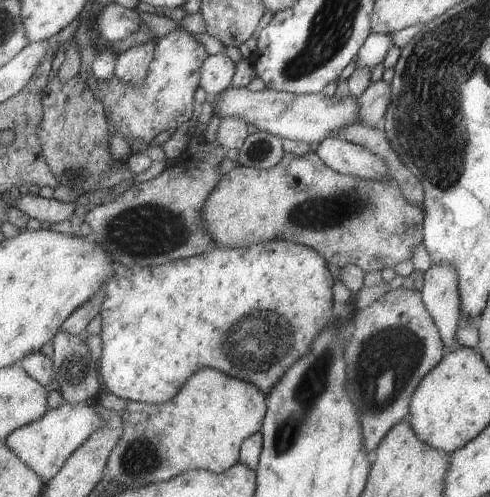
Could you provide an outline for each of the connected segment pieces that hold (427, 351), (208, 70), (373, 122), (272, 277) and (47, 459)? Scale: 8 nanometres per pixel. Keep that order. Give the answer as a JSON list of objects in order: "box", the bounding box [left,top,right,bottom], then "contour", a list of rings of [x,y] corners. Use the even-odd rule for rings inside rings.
[{"box":[345,287,447,454],"contour":[[[398,287],[387,292],[365,309],[357,309],[353,318],[353,334],[345,350],[347,364],[346,388],[352,402],[362,410],[363,439],[368,454],[373,454],[375,448],[383,442],[386,433],[400,421],[408,418],[408,407],[411,396],[420,381],[435,366],[440,364],[447,348],[442,342],[436,323],[428,312],[422,298],[422,293],[414,289]]]},{"box":[199,52,236,97],"contour":[[[225,52],[208,55],[200,69],[199,86],[209,97],[219,95],[231,86],[236,65]]]},{"box":[358,79,391,131],"contour":[[[383,79],[370,84],[358,97],[359,121],[384,131],[385,114],[391,97],[391,84]]]},{"box":[99,239,336,404],"contour":[[[280,239],[258,243],[246,248],[214,248],[198,256],[168,261],[155,267],[133,266],[126,268],[123,264],[118,264],[114,268],[113,277],[110,277],[105,284],[107,299],[101,306],[103,325],[100,336],[103,341],[103,353],[99,361],[100,374],[106,391],[124,398],[127,402],[164,404],[172,400],[182,390],[184,383],[196,371],[203,368],[213,368],[220,369],[233,377],[250,381],[267,396],[268,391],[283,375],[283,372],[292,366],[297,358],[310,352],[314,337],[333,318],[332,286],[336,280],[332,278],[327,263],[327,260],[316,249]]]},{"box":[6,401,105,481],"contour":[[[70,401],[64,403],[59,409],[52,409],[44,418],[16,429],[6,443],[20,458],[28,463],[46,481],[52,481],[62,472],[70,457],[87,441],[95,430],[105,425],[100,418],[96,406],[89,403],[75,405]]]}]

